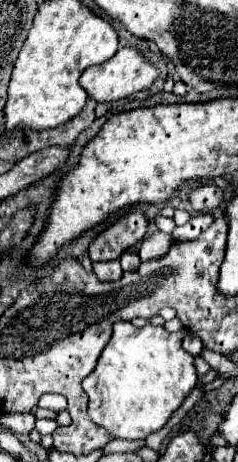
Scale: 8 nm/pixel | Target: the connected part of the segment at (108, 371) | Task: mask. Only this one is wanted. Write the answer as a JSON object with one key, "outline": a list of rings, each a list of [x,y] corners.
{"outline":[[[117,321],[117,325],[113,325],[113,337],[103,349],[97,367],[83,379],[83,389],[89,395],[89,417],[115,439],[145,439],[149,433],[159,431],[199,381],[195,359],[181,349],[181,339],[183,333],[169,333],[165,327],[135,327],[127,321]]]}

